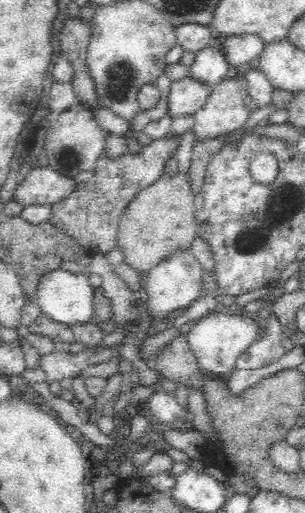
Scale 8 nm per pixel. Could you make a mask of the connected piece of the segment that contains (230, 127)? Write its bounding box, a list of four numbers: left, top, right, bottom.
[193,79,251,142]

